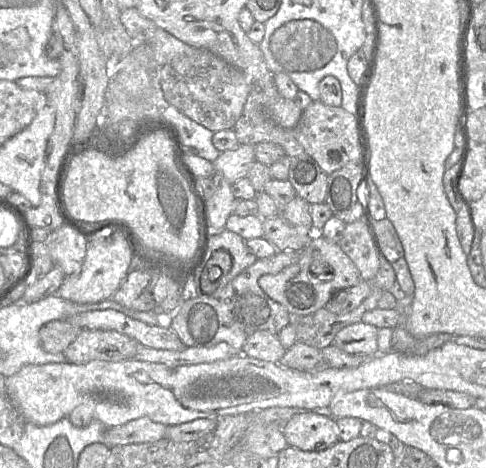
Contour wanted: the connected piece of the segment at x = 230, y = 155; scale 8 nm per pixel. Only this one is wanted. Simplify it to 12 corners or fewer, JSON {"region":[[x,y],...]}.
{"region":[[254,145],[221,152],[212,164],[230,184],[247,176]]}

